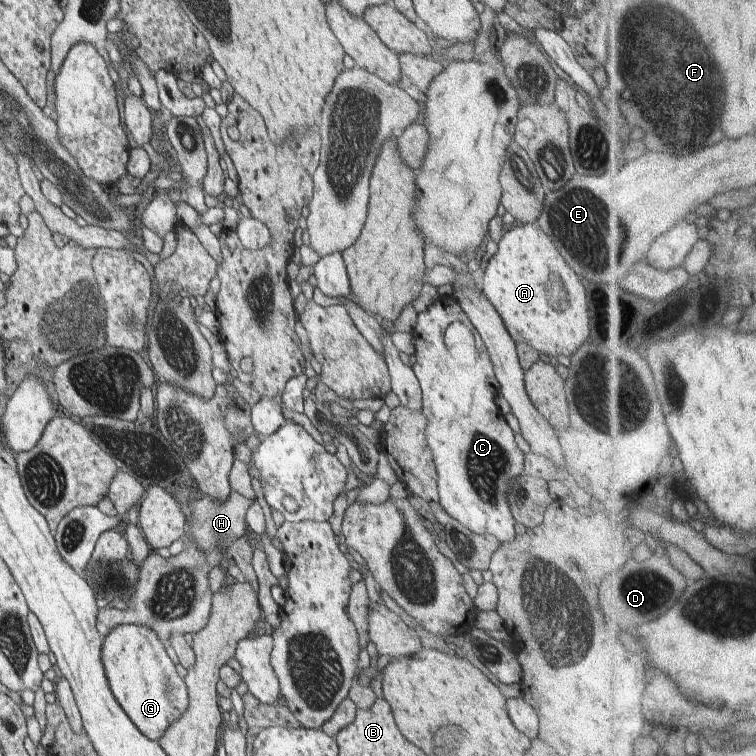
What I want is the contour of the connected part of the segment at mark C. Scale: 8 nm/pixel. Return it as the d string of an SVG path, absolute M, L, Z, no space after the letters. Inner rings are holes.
M453 295L440 296L426 310L419 312L412 334L416 348L413 371L418 377L422 390L423 412L428 420L426 438L438 472L440 506L473 533L492 535L502 544L513 542L518 535L514 531L515 520L508 510L506 494L510 482L523 472L525 453L516 446L514 433L506 423L505 415L494 403L494 397L499 393L499 385L486 345ZM454 321L462 322L474 334L478 364L472 366L470 372L462 372L462 368L454 364L454 356L450 355L445 344L446 328Z

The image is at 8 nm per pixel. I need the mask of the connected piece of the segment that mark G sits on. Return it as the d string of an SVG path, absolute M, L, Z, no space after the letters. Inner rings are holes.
M121 624L103 637L102 664L110 690L134 726L158 741L188 708L188 688L158 634L144 625Z

